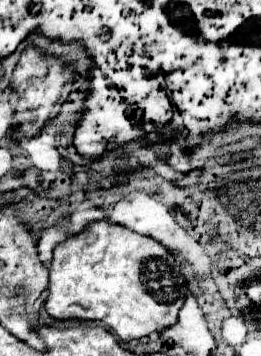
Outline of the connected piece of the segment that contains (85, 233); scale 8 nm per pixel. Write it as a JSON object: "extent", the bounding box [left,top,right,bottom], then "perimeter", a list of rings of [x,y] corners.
{"extent":[44,220,184,340],"perimeter":[[[108,220],[90,222],[82,232],[68,236],[64,242],[56,244],[50,262],[50,284],[44,308],[52,318],[66,320],[102,320],[120,340],[144,338],[152,332],[172,326],[178,320],[178,310],[184,304],[184,276],[172,254],[158,244],[154,238],[136,234],[120,224],[110,224]]]}

